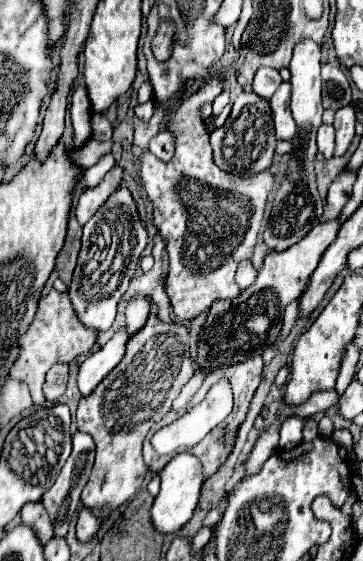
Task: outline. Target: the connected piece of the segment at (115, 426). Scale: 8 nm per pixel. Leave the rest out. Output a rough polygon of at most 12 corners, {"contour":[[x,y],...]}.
{"contour":[[156,314],[80,400],[96,462],[82,504],[144,484],[148,430],[192,378],[190,332]]}

